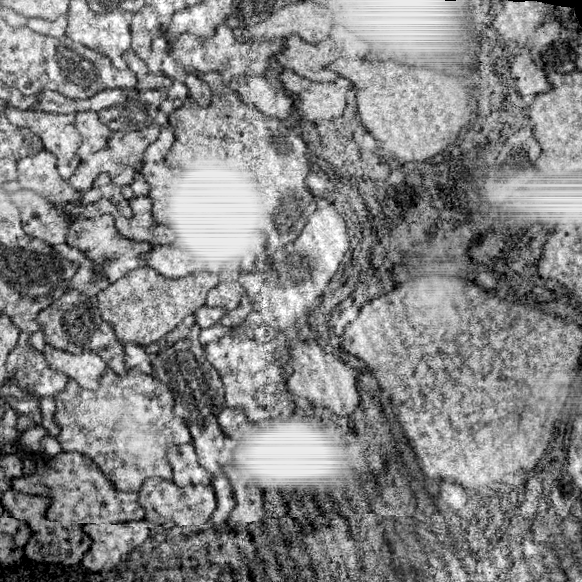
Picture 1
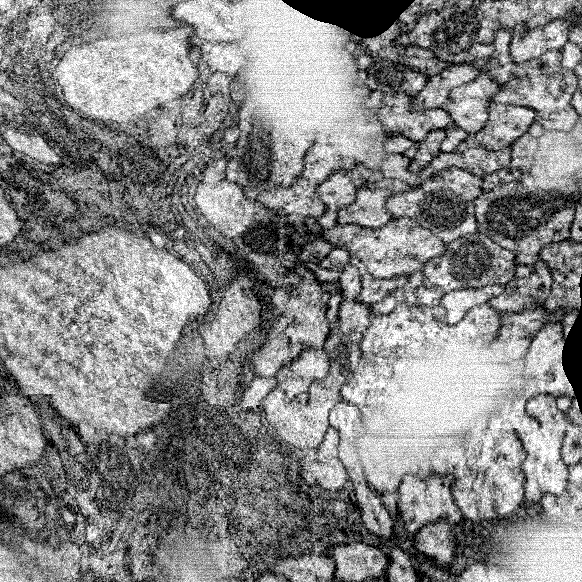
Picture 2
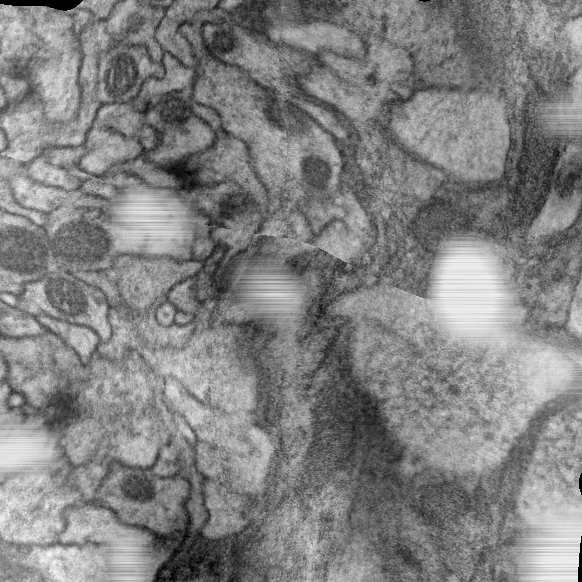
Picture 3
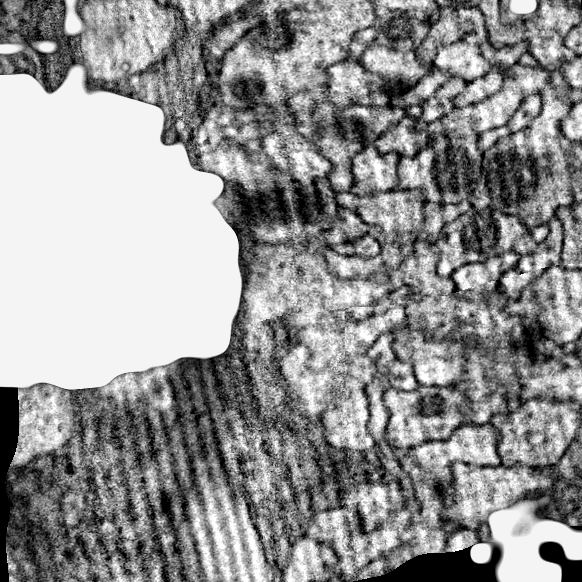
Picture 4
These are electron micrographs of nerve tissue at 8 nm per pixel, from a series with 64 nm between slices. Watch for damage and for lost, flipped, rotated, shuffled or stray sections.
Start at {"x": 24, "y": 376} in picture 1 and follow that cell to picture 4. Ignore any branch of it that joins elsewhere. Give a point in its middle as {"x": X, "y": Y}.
{"x": 545, "y": 260}

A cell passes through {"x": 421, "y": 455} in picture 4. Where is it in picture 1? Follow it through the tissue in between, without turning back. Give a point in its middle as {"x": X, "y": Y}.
{"x": 110, "y": 541}

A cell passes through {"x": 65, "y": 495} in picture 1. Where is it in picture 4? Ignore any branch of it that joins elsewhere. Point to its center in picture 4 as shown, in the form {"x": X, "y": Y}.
{"x": 538, "y": 434}

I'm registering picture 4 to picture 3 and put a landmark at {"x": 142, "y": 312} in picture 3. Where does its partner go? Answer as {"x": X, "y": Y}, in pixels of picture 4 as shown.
{"x": 396, "y": 247}

